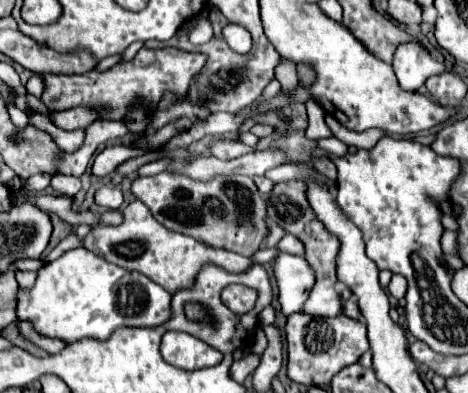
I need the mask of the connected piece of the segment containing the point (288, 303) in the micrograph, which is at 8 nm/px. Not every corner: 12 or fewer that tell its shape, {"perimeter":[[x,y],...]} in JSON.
{"perimeter":[[280,252],[272,270],[282,314],[300,312],[314,286],[302,256]]}

